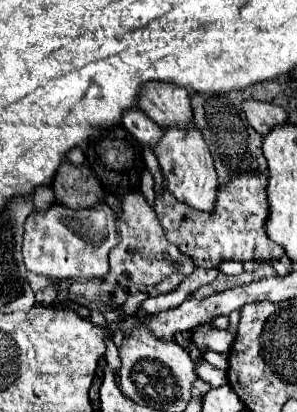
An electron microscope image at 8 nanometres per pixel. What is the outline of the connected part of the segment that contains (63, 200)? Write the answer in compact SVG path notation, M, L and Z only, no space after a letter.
M62 163L54 175L56 201L70 209L88 209L102 201L104 189L88 167Z

